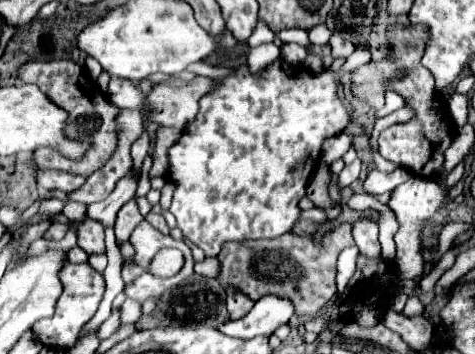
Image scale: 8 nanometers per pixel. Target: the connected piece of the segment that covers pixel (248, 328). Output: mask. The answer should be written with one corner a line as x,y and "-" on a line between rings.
263,296
255,302
251,312
237,322
229,320
219,330
233,338
255,338
255,336
269,336
275,332
279,324
289,322
289,318
295,314
295,306
291,306
289,300
279,296

